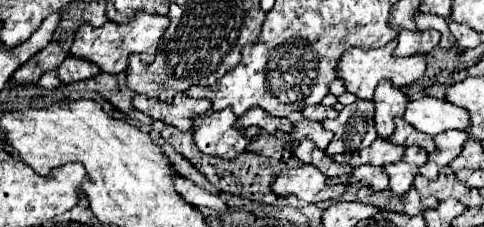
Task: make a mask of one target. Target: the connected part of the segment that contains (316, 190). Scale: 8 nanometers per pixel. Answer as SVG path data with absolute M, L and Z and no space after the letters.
M302 165L298 169L286 169L272 181L272 191L280 197L296 195L306 203L318 203L338 199L346 191L344 185L326 185L326 177L316 167Z

